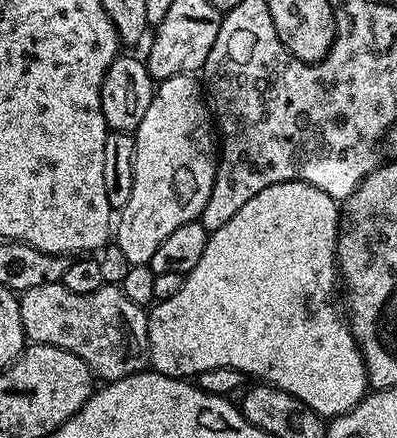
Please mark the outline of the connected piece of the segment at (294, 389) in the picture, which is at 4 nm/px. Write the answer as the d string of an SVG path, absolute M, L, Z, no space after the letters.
M292 181L291 183L275 183L275 187L266 187L255 195L255 199L247 199L239 211L235 211L232 219L227 219L223 227L209 234L209 242L200 257L199 263L190 273L184 274L185 282L179 287L179 295L171 295L171 299L157 301L148 310L149 318L149 365L156 372L168 377L182 379L196 378L198 373L211 371L215 367L227 367L239 371L246 378L256 379L266 385L274 385L307 403L311 411L320 417L332 419L351 411L365 397L370 388L369 376L363 363L363 355L359 351L353 331L349 328L346 314L337 306L337 289L339 293L339 270L337 267L337 228L341 225L341 214L338 202L333 200L327 191L319 191L319 187L311 187L311 183Z

